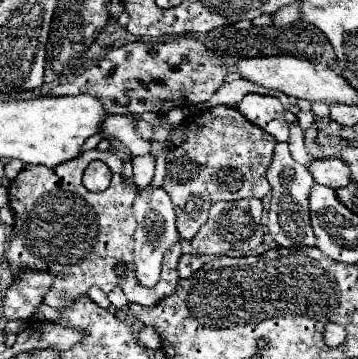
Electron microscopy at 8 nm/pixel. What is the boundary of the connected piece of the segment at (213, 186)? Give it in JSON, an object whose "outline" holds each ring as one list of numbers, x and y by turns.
{"outline":[[216,106,212,110,192,114,184,120,184,126,186,140,168,150,162,188,180,210,180,220,176,220,180,238,192,240,198,228,206,222,208,210,214,202,264,198,270,192,266,168,272,160,276,140,260,130,260,126,246,122,246,118,230,106]]}

